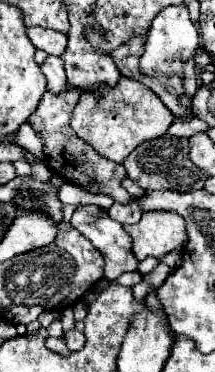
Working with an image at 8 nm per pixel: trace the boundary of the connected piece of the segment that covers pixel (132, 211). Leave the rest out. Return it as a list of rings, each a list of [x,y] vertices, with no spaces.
[[[131,202],[127,206],[113,204],[107,212],[109,212],[109,216],[113,220],[117,220],[121,224],[137,224],[137,220],[141,220],[141,214],[143,214],[143,210],[141,210],[141,206],[137,202]]]

